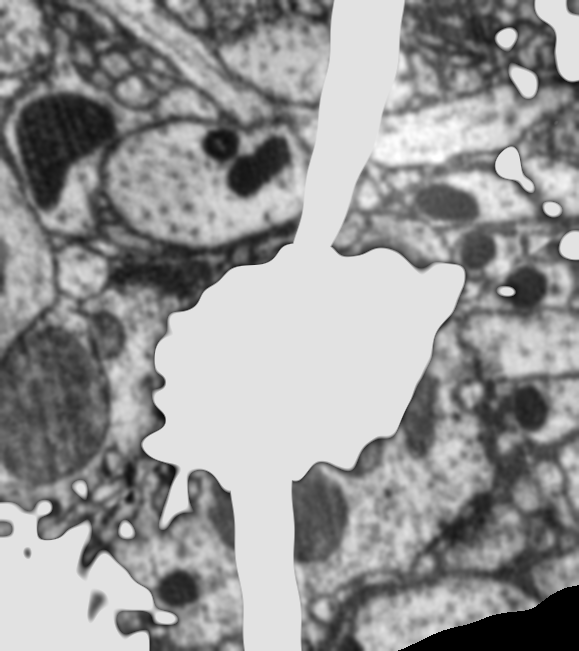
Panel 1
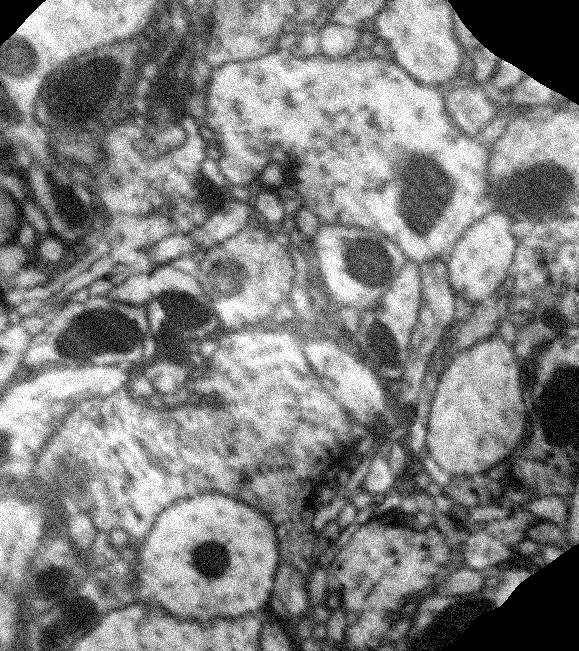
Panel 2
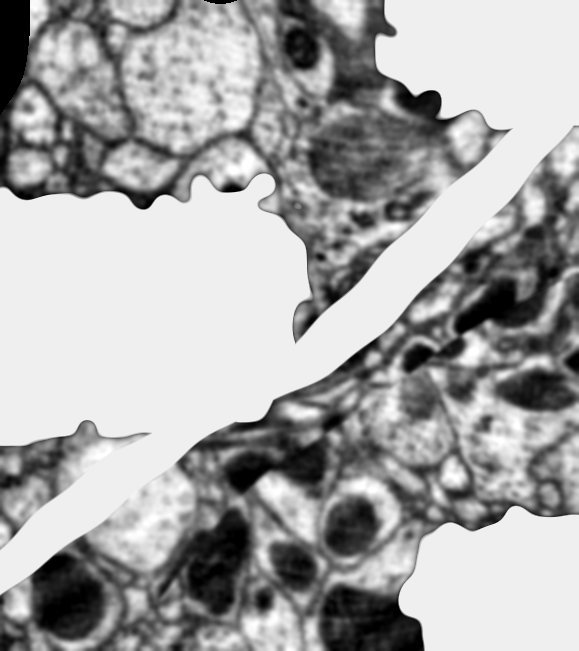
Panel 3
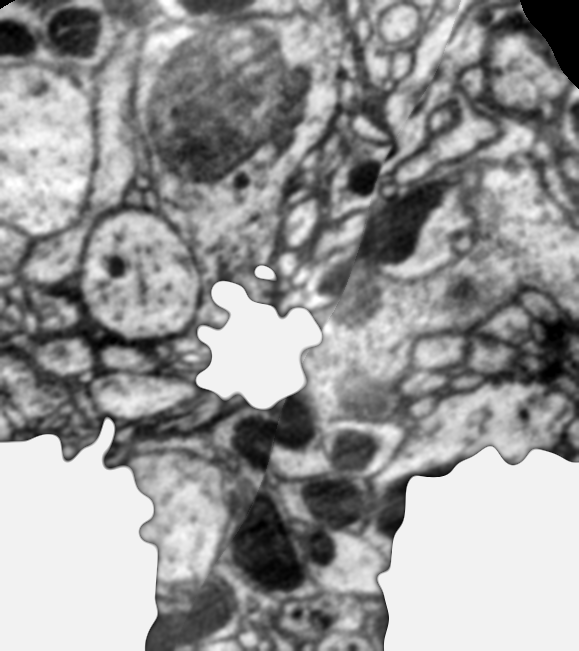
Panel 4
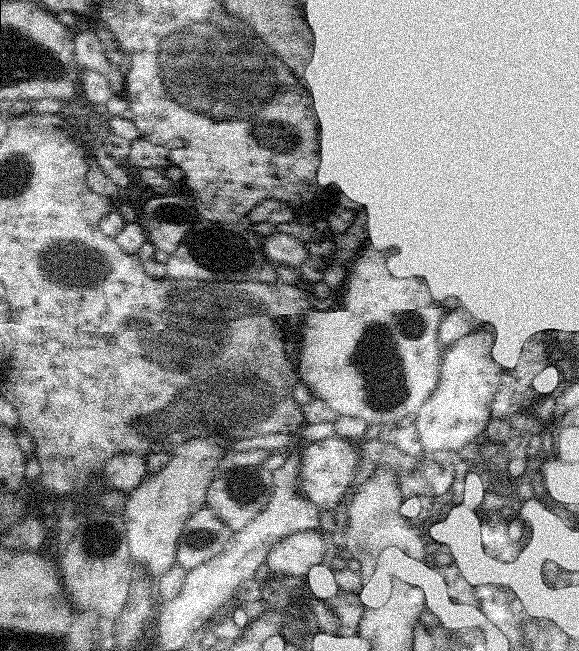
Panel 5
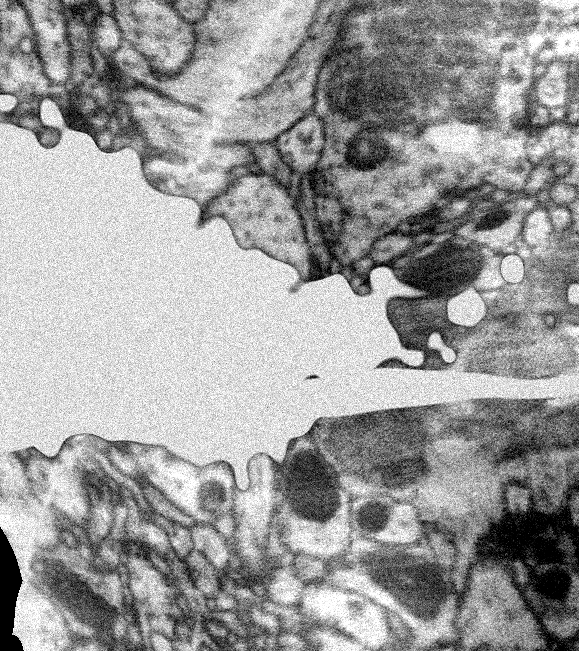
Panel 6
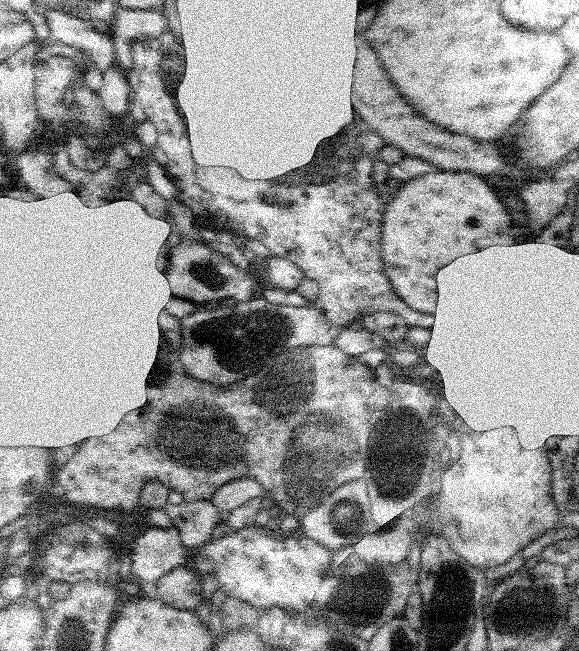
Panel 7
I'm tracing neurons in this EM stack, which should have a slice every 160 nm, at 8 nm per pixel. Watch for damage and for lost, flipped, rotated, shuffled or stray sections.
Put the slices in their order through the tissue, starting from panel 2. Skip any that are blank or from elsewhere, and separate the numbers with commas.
2, 3, 4, 7, 6, 1, 5

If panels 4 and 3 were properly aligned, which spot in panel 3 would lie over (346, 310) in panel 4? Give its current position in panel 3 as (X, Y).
(412, 404)

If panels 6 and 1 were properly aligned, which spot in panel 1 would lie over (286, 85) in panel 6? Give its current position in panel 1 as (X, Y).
(13, 270)

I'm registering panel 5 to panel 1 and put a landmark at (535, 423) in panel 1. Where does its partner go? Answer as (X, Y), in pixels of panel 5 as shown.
(85, 544)

